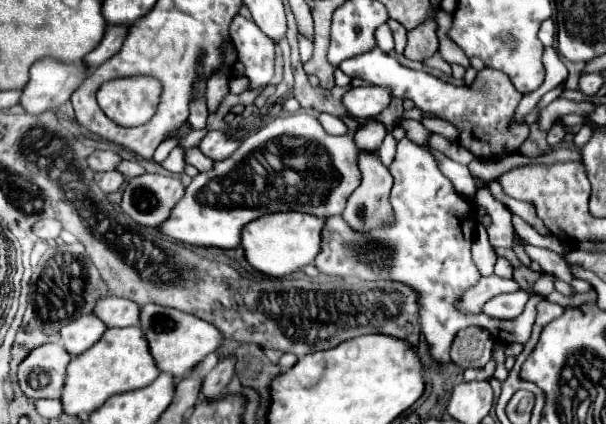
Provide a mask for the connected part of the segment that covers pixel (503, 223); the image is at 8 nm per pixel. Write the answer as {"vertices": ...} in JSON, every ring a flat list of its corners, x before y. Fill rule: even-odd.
{"vertices":[[488,187,480,189,476,195,478,205,490,213,492,217,492,225,488,229,490,235,490,243,498,249,498,247,510,247,512,245,512,213,490,193]]}

